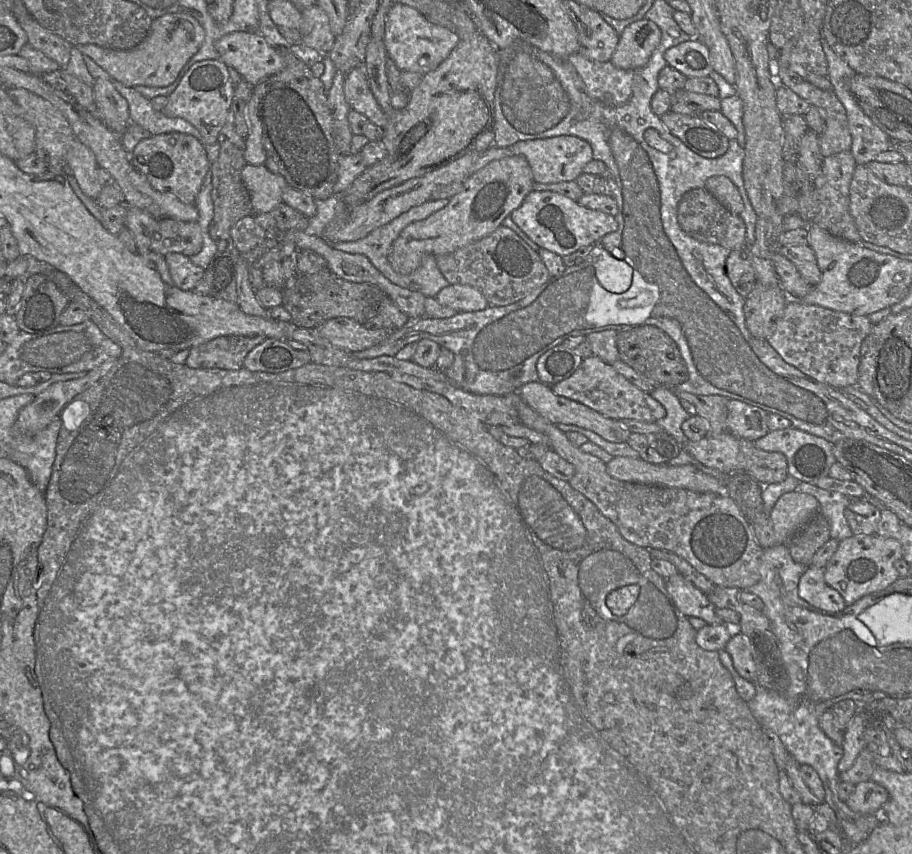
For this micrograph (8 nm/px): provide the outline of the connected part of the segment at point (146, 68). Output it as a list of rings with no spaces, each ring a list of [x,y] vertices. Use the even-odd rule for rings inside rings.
[[[169,13],[153,19],[146,39],[130,50],[105,49],[93,44],[76,47],[82,55],[91,58],[127,87],[166,87],[175,81],[184,65],[199,51],[204,38],[205,30],[194,17],[186,13]]]

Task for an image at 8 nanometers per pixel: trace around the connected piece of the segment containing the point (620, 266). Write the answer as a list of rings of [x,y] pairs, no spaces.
[[[595,246],[591,257],[598,257],[594,264],[599,283],[609,292],[623,293],[632,283],[632,268],[623,260],[615,258],[611,252]]]

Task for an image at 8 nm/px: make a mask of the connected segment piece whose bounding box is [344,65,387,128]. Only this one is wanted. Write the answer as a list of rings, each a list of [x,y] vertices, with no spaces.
[[[360,65],[346,74],[344,94],[351,109],[363,114],[375,125],[385,127],[387,124],[386,113],[370,90],[364,65]]]

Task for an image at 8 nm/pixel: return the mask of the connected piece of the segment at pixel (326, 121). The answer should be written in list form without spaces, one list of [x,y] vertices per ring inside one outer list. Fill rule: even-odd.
[[[283,46],[274,47],[284,59],[285,67],[255,85],[249,99],[262,128],[262,141],[265,150],[264,165],[269,171],[282,176],[288,186],[302,191],[315,200],[327,199],[334,194],[333,187],[338,179],[341,158],[332,137],[333,115],[328,94],[321,80],[315,77],[310,67],[297,58],[290,49]]]

